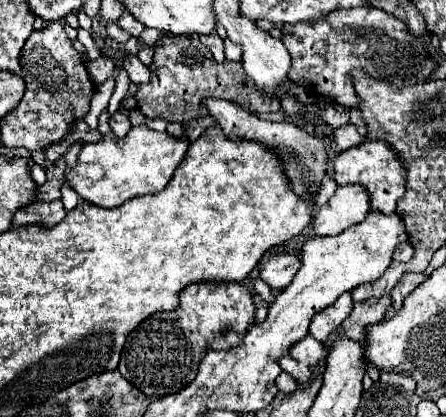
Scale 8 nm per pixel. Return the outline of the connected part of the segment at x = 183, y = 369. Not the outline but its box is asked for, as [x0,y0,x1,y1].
[119,283,255,395]

